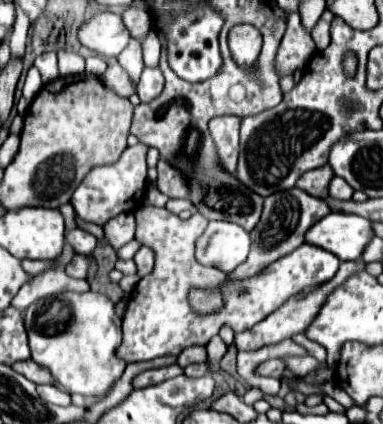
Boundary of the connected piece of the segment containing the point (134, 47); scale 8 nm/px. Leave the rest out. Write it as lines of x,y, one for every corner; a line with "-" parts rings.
131,39
131,43
127,45
127,49
117,57
119,65
127,71
129,79
133,81
133,85
137,85
139,75
143,71
143,59
141,59
141,45
137,39

